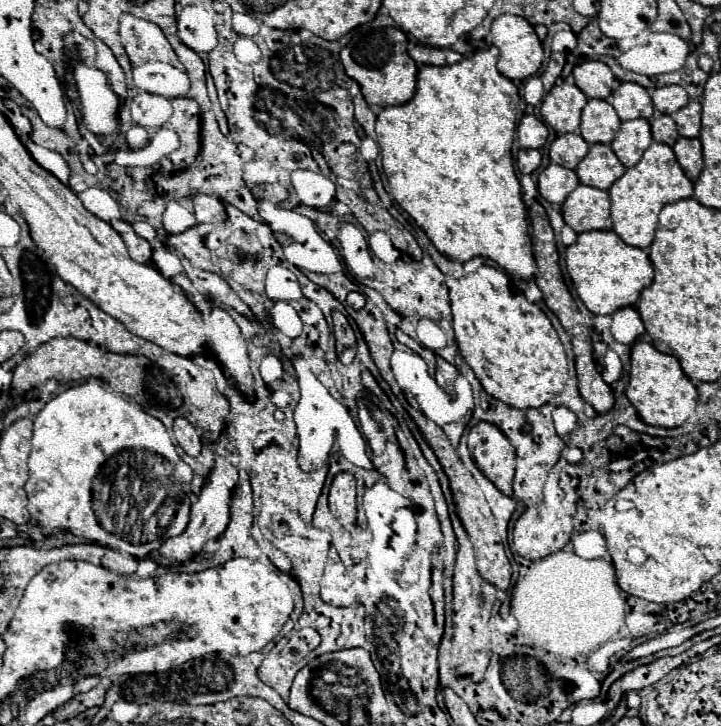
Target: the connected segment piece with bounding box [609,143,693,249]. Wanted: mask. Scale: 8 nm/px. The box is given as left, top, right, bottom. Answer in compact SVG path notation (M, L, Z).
M651 143L643 153L641 161L629 167L625 175L621 175L621 179L613 183L613 187L609 189L609 195L611 195L611 215L615 223L615 233L627 245L647 249L655 239L659 211L673 201L693 197L693 183L679 167L675 153L669 145Z

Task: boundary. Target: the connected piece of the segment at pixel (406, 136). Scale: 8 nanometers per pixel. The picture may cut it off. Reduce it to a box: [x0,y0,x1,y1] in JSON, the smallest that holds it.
[377,45,537,291]

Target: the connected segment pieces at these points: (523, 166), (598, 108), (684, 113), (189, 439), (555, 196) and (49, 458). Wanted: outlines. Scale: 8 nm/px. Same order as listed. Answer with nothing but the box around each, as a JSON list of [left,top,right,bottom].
[[519,149,541,173],[581,99,621,143],[673,101,701,137],[173,417,201,457],[539,163,579,205],[25,377,193,557]]

